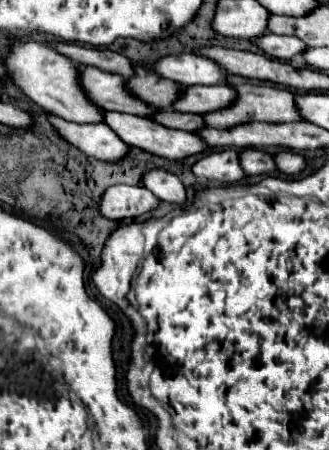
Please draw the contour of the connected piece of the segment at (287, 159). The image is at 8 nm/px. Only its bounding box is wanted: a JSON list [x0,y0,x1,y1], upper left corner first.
[275,152,305,176]

